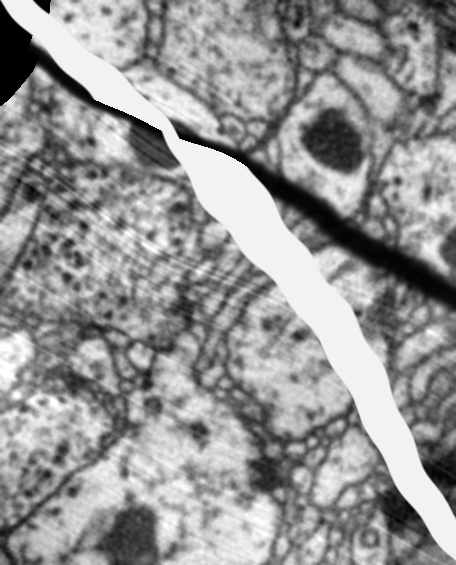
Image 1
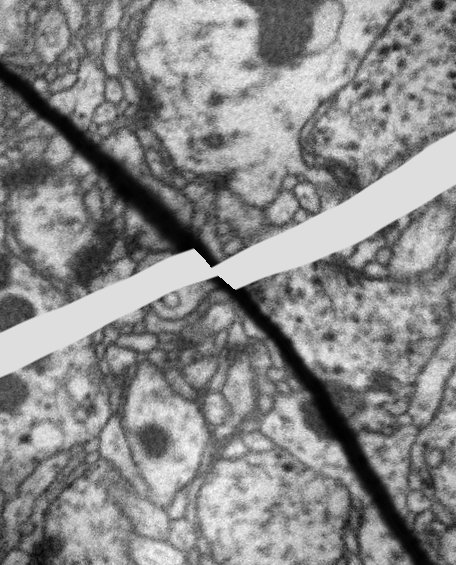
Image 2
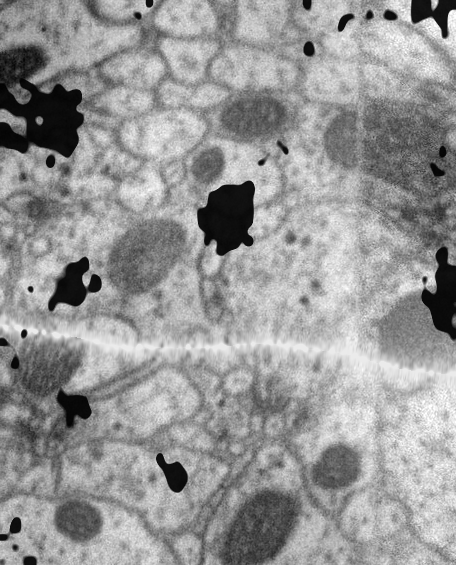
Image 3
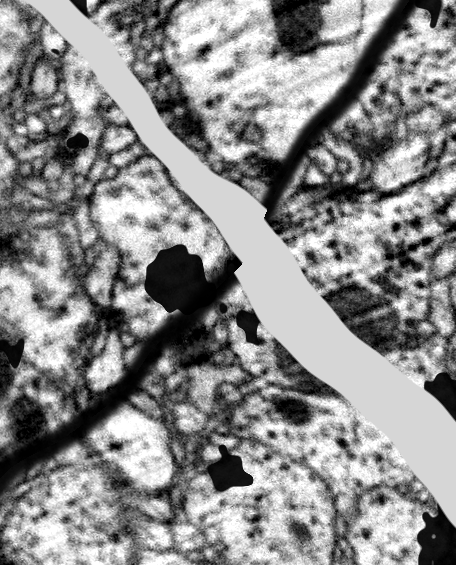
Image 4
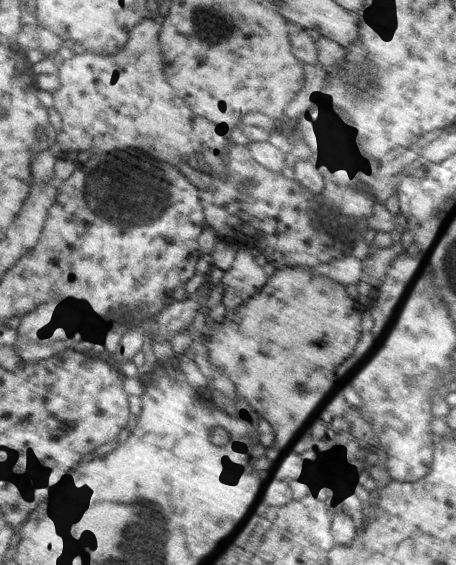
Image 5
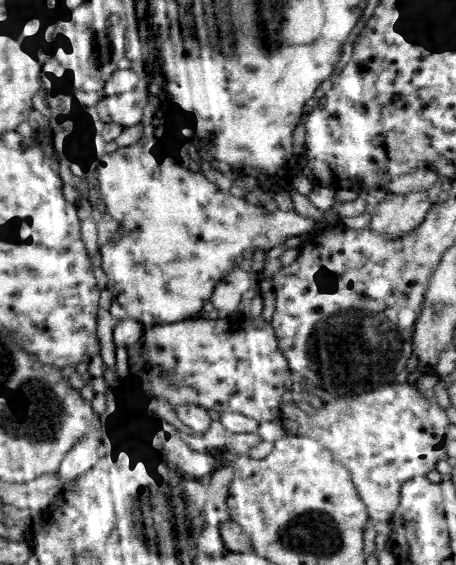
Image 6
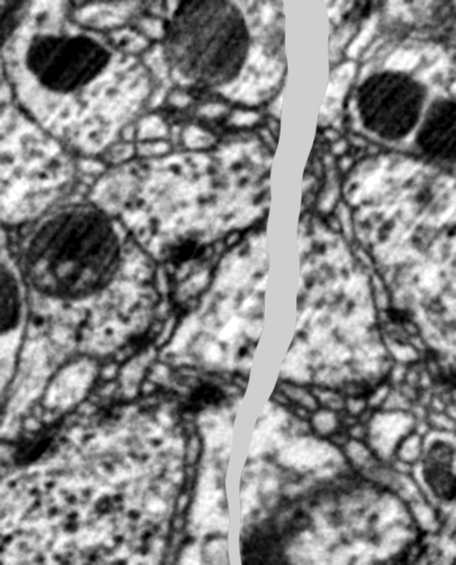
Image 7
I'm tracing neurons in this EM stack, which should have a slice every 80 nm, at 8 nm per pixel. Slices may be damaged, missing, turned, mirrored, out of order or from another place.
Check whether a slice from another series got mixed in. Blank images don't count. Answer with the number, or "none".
3

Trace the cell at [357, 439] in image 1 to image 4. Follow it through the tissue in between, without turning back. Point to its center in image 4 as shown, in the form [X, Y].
[86, 76]

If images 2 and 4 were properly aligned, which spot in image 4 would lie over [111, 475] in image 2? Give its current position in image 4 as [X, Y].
[73, 484]

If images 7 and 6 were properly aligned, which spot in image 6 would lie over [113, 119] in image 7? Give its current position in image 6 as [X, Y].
[279, 467]

